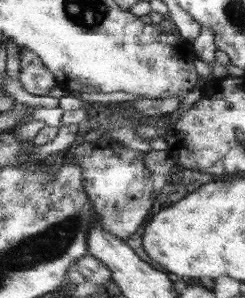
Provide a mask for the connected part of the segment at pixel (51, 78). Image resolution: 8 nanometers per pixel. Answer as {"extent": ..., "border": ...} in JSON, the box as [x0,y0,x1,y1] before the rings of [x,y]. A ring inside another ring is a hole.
{"extent":[18,49,59,95],"border":[[[21,49],[21,73],[18,79],[33,95],[48,95],[51,89],[59,86],[55,74],[31,49]]]}

